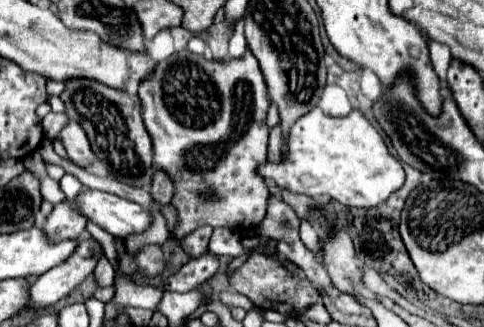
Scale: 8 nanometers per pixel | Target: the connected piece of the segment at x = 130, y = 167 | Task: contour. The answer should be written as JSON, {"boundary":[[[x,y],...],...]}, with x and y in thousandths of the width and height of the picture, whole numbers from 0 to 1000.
{"boundary":[[[145,239],[136,269],[124,287],[136,318],[136,349],[174,391],[198,483],[223,514],[223,526],[269,569],[310,569],[318,544],[318,459],[314,422],[293,373],[293,318],[285,294],[264,287],[260,275],[227,269],[211,251],[186,239]]]}

